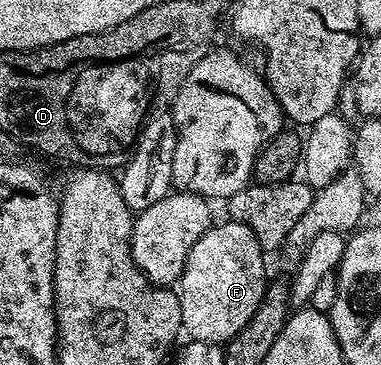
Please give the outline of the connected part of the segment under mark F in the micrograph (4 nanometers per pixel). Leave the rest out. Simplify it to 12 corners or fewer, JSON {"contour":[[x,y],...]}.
{"contour":[[239,222],[208,229],[177,283],[184,335],[220,346],[253,318],[265,256]]}

